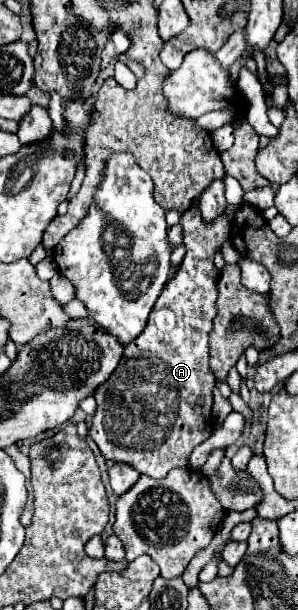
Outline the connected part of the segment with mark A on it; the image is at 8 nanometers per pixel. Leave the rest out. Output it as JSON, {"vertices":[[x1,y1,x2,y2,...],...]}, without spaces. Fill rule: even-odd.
{"vertices":[[191,206,187,212,181,214,179,224,183,228,183,246,187,254,179,270,165,284,159,300,155,302,147,328,131,344,125,346,125,354,117,370,109,376,107,382,103,382,97,388,95,392,97,412,93,416,93,426,89,430,89,436,93,438,93,442,99,446,101,454,107,460,127,462,141,474,147,474,157,480,167,476,167,472,177,466,187,466,187,460,193,448,205,442,213,432,211,406,213,406,215,376,209,368,207,336,211,332,213,318,217,314,215,300,217,300,219,270,213,266,213,256,217,248,221,248,223,242,229,238,229,218,227,214,223,214,215,218,211,224,207,224,199,216,199,208],[149,382,157,384,159,388,147,390]]}

